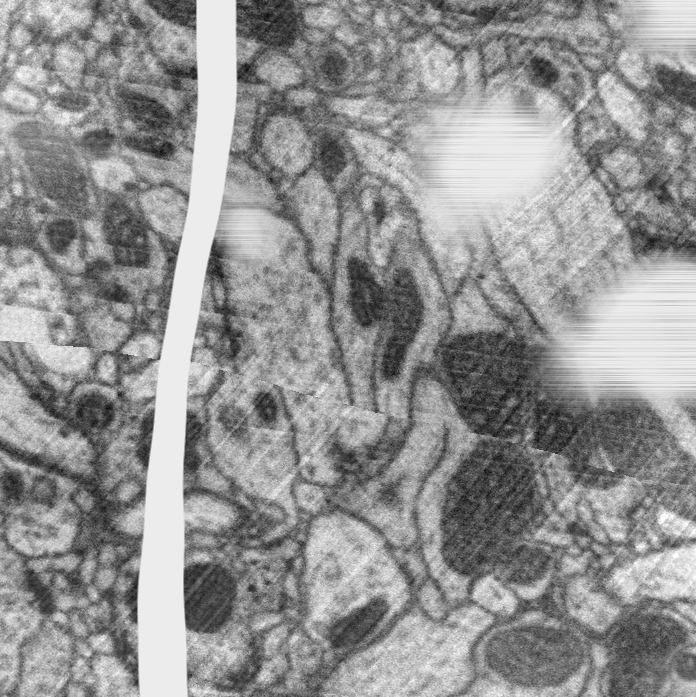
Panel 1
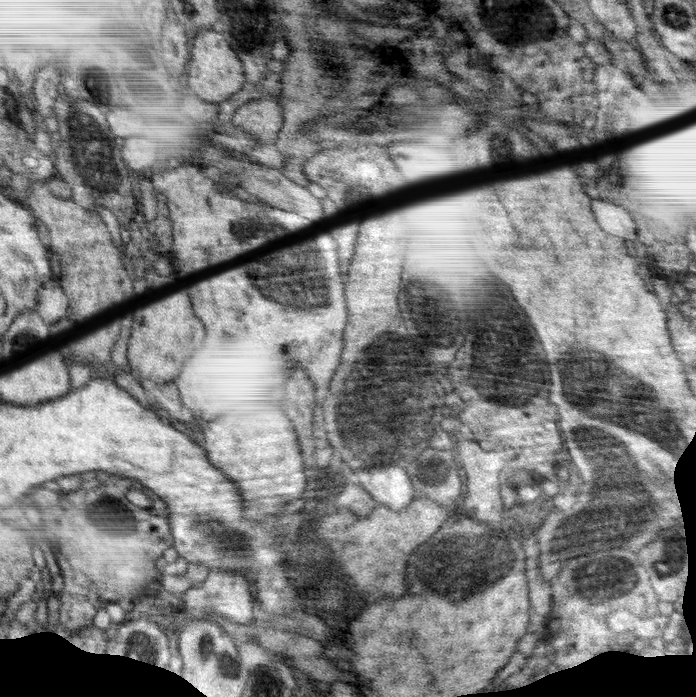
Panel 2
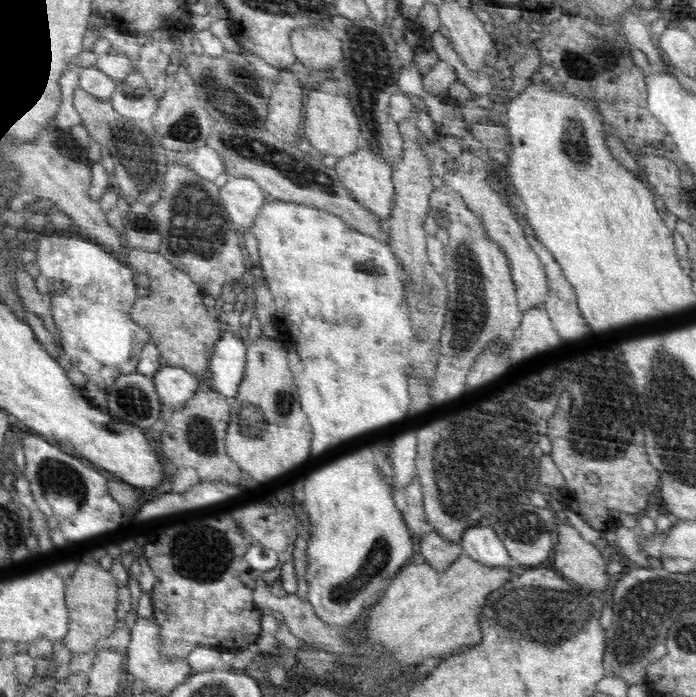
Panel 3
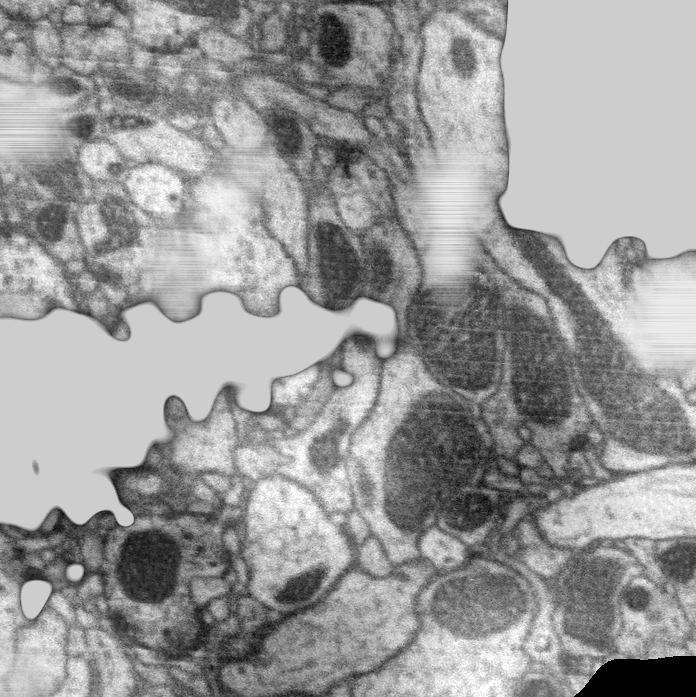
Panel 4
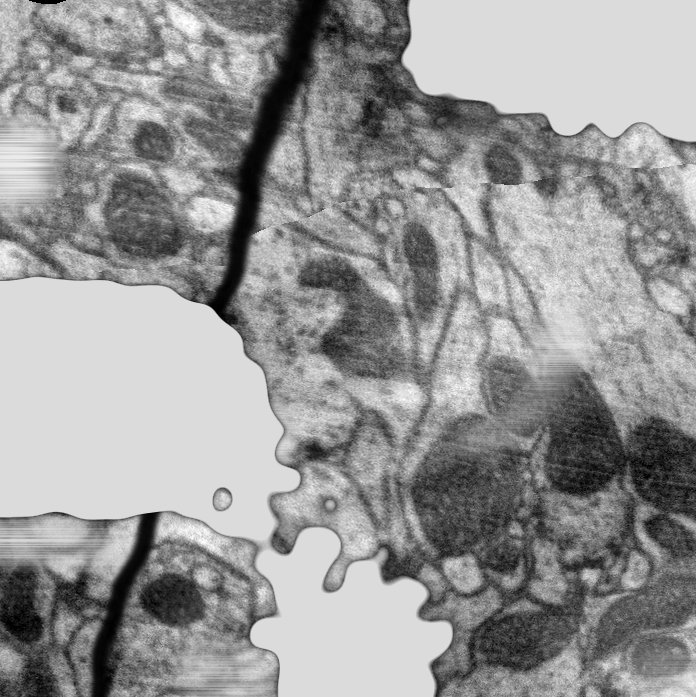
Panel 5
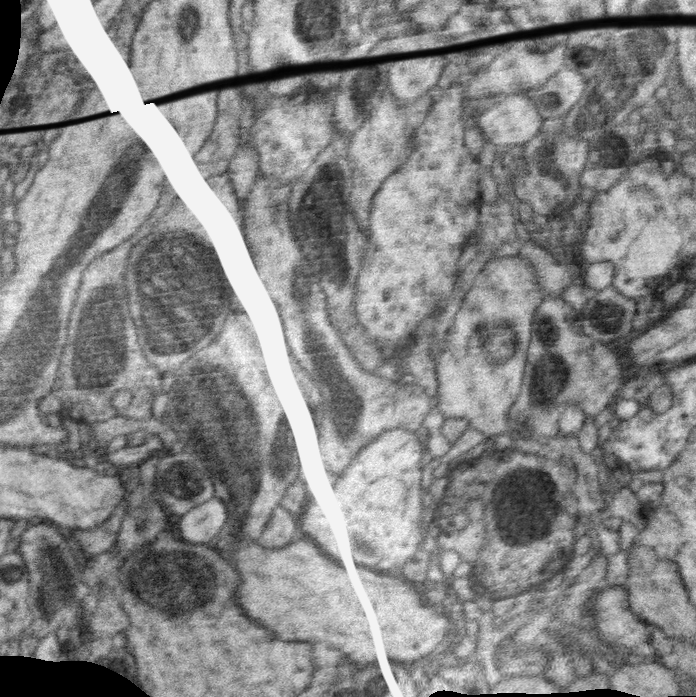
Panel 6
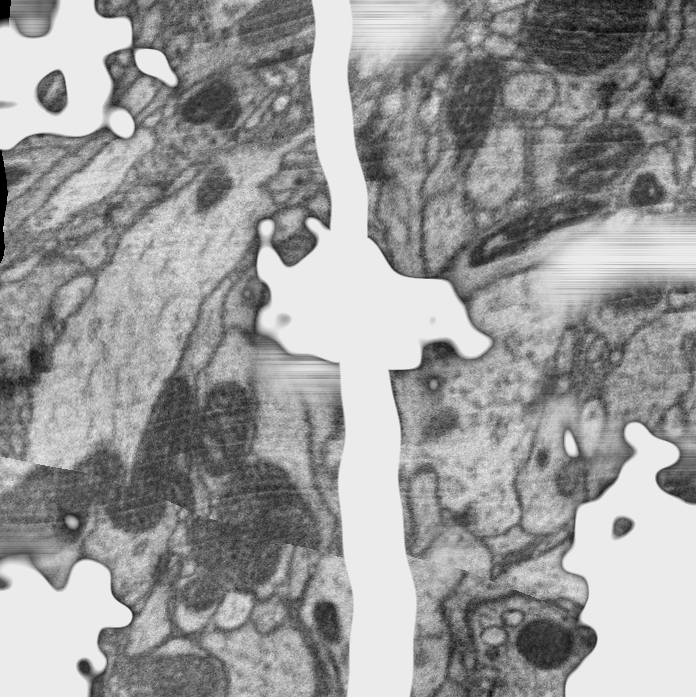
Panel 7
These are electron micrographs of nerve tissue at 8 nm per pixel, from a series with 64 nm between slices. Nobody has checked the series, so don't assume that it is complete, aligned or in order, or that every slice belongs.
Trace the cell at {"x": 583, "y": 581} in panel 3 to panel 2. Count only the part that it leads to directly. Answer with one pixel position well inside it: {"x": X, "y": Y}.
{"x": 483, "y": 469}

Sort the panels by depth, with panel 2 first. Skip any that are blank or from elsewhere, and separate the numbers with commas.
2, 5, 7, 3, 1, 4, 6

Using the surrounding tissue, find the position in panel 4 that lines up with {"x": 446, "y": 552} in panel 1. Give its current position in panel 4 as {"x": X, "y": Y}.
{"x": 387, "y": 504}

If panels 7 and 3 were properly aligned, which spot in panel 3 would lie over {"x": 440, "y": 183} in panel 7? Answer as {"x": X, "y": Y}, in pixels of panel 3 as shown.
{"x": 380, "y": 132}

